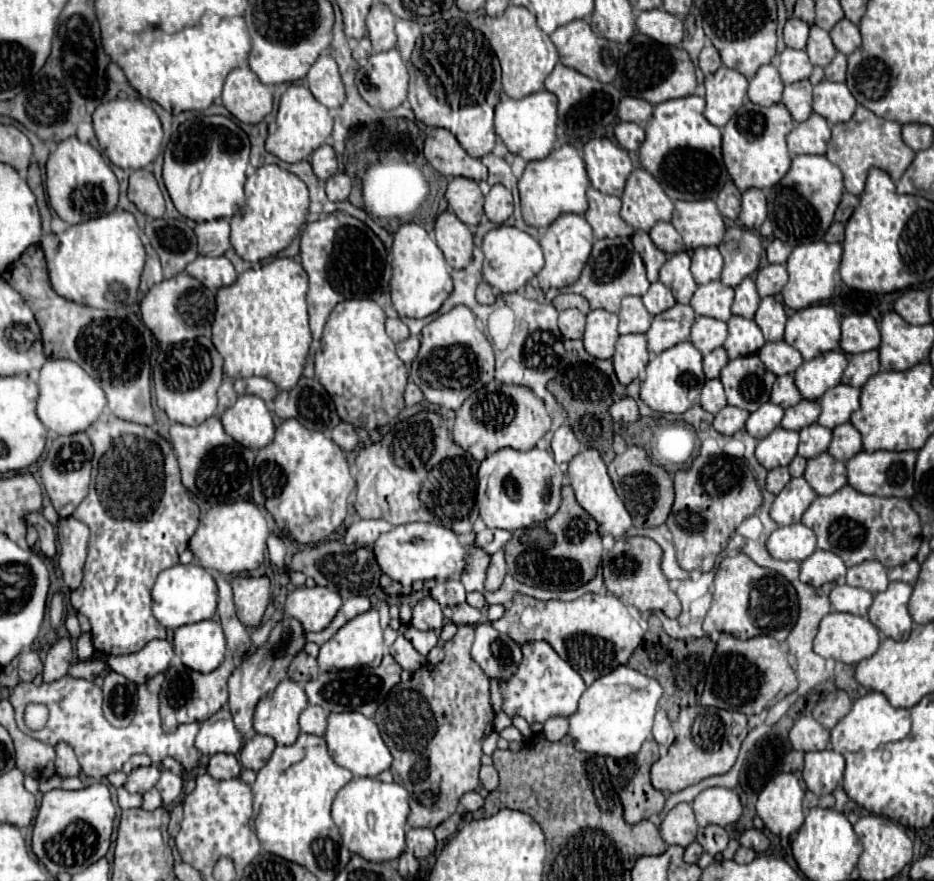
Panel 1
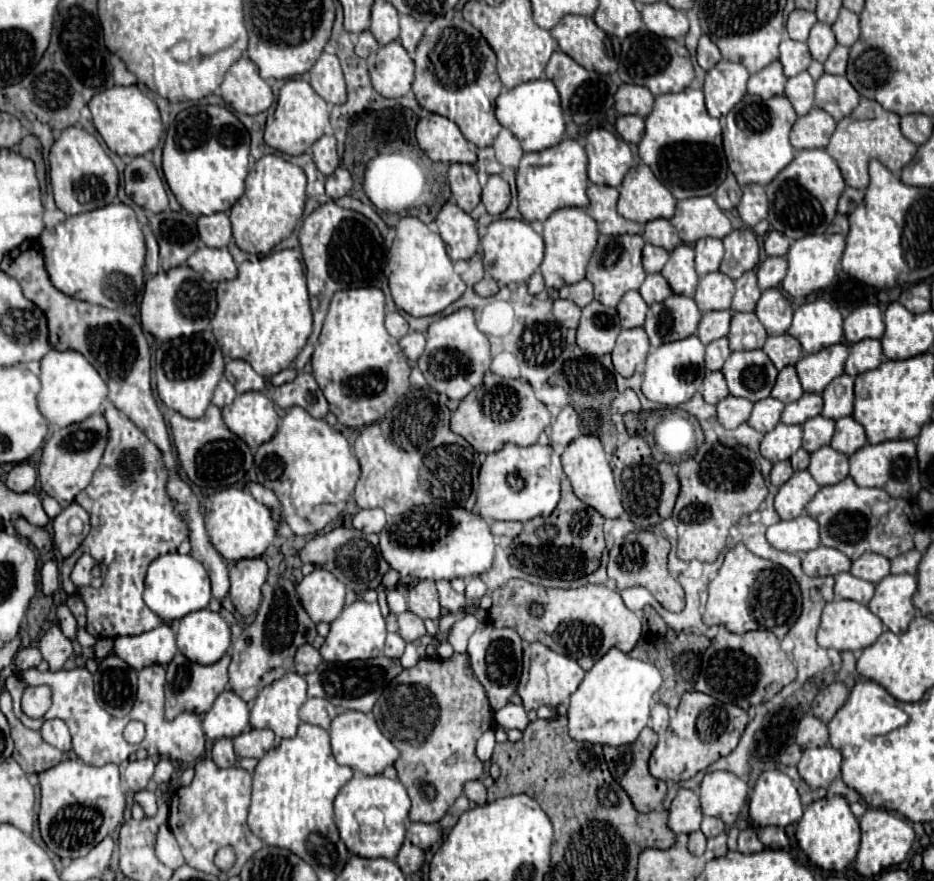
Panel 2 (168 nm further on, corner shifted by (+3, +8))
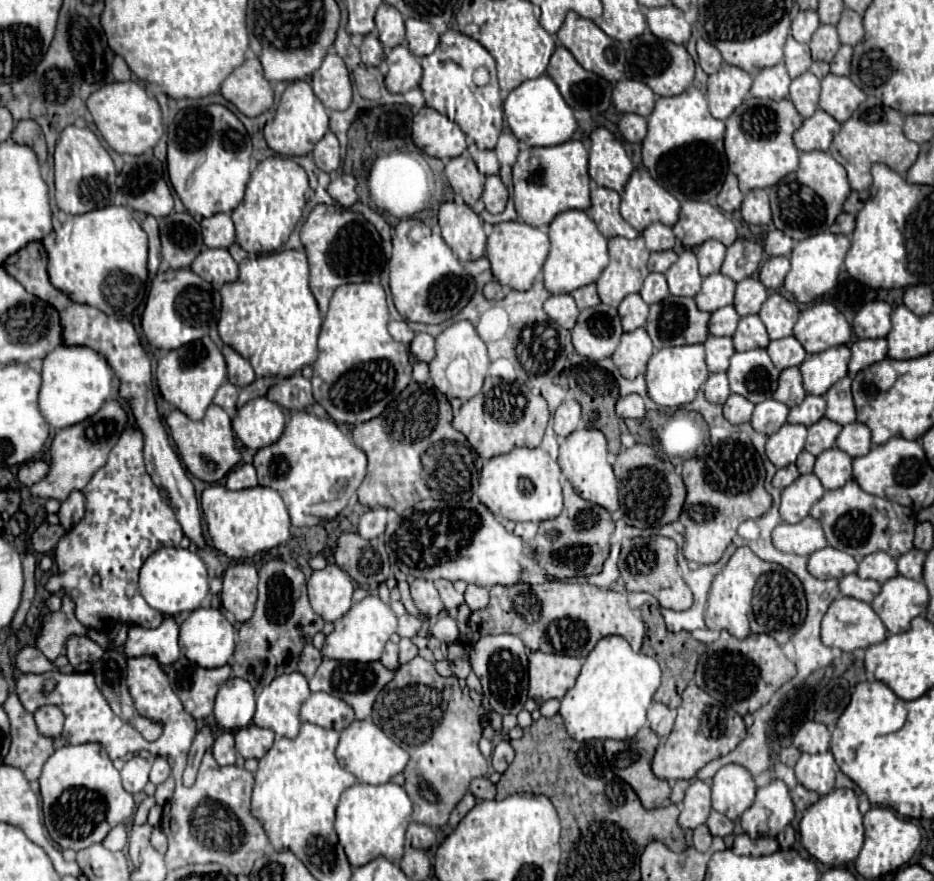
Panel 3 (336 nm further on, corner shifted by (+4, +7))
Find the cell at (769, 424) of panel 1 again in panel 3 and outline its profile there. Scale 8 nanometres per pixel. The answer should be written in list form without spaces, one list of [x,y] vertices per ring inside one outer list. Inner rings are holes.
[[[770,398],[770,400],[756,404],[750,422],[756,432],[770,436],[770,434],[778,432],[782,428],[782,424],[786,424],[786,416],[788,416],[788,406]]]

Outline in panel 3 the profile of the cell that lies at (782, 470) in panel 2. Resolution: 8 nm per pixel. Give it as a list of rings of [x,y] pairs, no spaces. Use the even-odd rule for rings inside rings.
[[[790,464],[790,466],[784,466],[784,468],[780,468],[776,474],[774,474],[774,478],[772,478],[772,486],[774,488],[786,488],[786,486],[790,486],[796,478],[800,476],[800,472],[798,472],[798,468],[796,468],[796,464]]]

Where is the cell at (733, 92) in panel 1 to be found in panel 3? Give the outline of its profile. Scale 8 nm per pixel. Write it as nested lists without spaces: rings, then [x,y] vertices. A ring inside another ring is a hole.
[[[724,62],[720,66],[720,70],[708,78],[708,104],[710,104],[712,116],[720,118],[720,120],[726,120],[744,102],[746,94],[750,92],[750,86],[752,86],[752,76],[748,72],[744,72],[738,66],[732,66],[732,64]]]

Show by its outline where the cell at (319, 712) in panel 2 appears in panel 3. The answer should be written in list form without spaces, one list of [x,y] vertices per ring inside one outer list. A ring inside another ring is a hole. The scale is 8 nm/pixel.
[[[314,692],[302,704],[300,720],[340,732],[356,718],[354,718],[352,706],[346,706],[346,702],[342,702],[340,698],[334,698],[326,692]]]

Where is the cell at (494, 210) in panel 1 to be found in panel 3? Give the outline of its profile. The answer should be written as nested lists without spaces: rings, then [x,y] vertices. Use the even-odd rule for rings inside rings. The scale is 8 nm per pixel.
[[[488,176],[484,184],[484,194],[482,200],[486,204],[486,210],[490,214],[500,214],[506,208],[508,202],[508,188],[500,180],[500,176]]]

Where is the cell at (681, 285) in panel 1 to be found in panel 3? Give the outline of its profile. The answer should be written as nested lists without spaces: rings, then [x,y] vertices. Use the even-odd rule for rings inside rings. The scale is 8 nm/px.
[[[684,250],[666,272],[666,280],[674,296],[696,296],[700,292],[702,276],[698,272],[698,260],[694,252]]]

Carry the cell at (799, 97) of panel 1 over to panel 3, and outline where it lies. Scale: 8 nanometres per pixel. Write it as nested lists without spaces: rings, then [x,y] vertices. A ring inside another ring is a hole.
[[[812,72],[798,76],[790,84],[790,96],[788,98],[794,102],[794,106],[802,118],[810,118],[810,114],[814,114],[818,108],[820,80]]]

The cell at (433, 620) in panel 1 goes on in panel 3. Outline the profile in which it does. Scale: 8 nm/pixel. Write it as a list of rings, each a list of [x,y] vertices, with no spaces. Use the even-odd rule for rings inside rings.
[[[416,578],[410,584],[410,594],[412,594],[412,600],[418,606],[418,610],[422,610],[422,612],[426,612],[430,616],[438,616],[444,610],[442,600],[438,596],[438,590],[430,580]]]

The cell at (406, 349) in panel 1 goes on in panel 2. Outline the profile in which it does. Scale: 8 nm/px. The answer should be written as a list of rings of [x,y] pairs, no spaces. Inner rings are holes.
[[[409,331],[405,337],[399,339],[399,347],[411,361],[417,361],[425,349],[425,335],[417,331]]]

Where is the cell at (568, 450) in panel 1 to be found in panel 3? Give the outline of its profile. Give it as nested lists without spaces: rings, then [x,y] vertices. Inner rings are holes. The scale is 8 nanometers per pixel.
[[[568,398],[564,400],[558,410],[554,412],[554,432],[558,436],[568,436],[574,430],[578,430],[582,426],[582,418],[580,418],[580,406],[576,400]]]

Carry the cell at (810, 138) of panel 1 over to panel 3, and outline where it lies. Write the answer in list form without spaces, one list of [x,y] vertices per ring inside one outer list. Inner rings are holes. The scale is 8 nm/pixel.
[[[818,108],[816,114],[806,118],[804,124],[794,132],[794,144],[800,152],[812,152],[812,150],[826,152],[838,130],[840,124],[830,114]]]

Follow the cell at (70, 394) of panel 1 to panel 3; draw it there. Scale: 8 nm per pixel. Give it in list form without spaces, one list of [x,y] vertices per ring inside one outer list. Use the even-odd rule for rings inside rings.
[[[58,346],[44,358],[40,412],[54,428],[68,428],[94,416],[112,392],[112,368],[108,360],[86,346]]]

